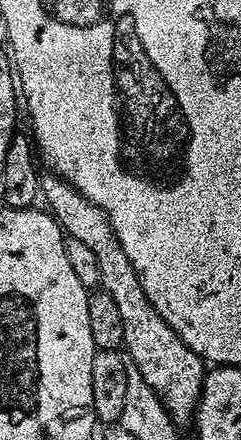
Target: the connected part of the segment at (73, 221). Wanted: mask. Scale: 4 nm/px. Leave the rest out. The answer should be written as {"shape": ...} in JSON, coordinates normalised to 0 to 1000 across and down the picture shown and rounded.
{"shape":[[[228,393],[170,395],[166,443],[199,459],[195,477],[232,498],[232,509],[253,516],[270,536],[349,550],[390,573],[390,584],[407,591],[415,652],[456,666],[456,675],[473,675],[490,714],[506,720],[510,795],[527,814],[556,825],[602,875],[680,916],[718,961],[793,964],[813,941],[813,914],[830,909],[830,880],[846,873],[851,818],[834,816],[822,802],[793,798],[734,766],[722,748],[705,748],[705,739],[672,730],[639,693],[622,693],[589,657],[589,639],[573,639],[573,620],[556,602],[539,602],[539,584],[523,584],[523,566],[506,566],[456,511],[448,486],[407,475],[407,466],[378,461],[336,434],[295,425]]]}

